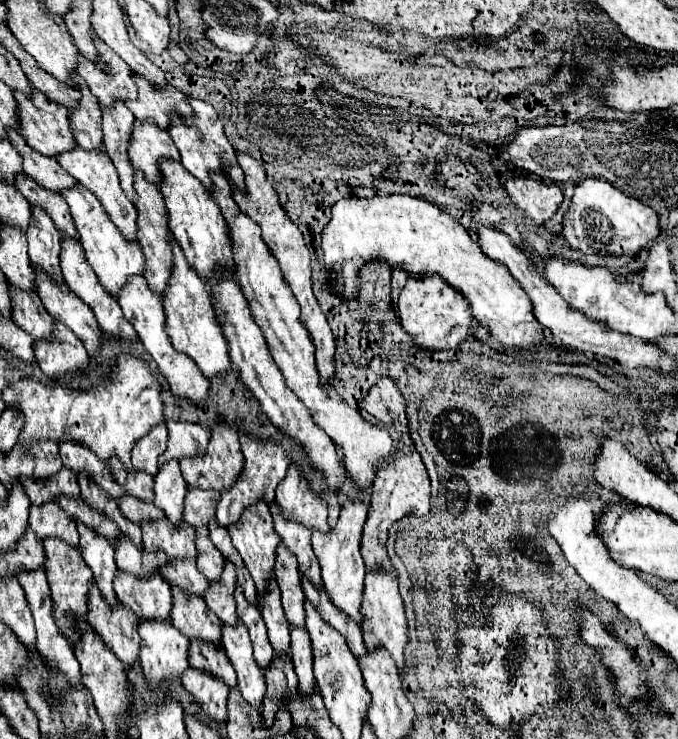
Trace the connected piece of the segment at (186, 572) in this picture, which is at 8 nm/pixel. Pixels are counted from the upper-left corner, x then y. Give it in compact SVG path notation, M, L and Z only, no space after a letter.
M181 557L181 561L169 561L169 565L165 565L165 569L161 569L161 575L167 583L177 585L177 587L185 589L187 593L203 595L203 591L209 587L209 581L197 569L195 561L197 561L195 557L193 557L193 561L185 561L185 557Z

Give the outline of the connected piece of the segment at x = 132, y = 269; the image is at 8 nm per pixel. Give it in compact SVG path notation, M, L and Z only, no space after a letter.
M77 187L77 189L65 189L63 199L69 205L77 235L79 235L79 243L85 249L85 257L89 261L89 265L93 267L93 271L99 277L99 283L113 295L117 297L121 287L127 283L129 275L141 275L143 267L145 267L145 259L143 253L139 249L137 243L127 241L121 231L113 225L113 221L109 219L109 215L103 211L101 201L97 201L97 197L93 197L93 193L89 193L85 187Z

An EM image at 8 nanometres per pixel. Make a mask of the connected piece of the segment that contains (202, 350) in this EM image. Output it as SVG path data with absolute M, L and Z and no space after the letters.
M169 233L169 245L173 245L173 275L169 277L169 289L165 289L165 297L163 297L165 331L169 333L171 345L179 353L191 357L201 369L201 373L205 373L205 377L215 377L217 373L223 373L233 367L227 341L221 333L221 327L217 325L205 283L197 277L195 269L185 261L183 249L177 245L171 233Z

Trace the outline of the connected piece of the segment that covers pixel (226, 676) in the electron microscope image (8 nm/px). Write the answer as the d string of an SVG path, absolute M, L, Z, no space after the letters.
M191 641L189 643L189 665L201 671L209 671L215 677L223 679L229 687L237 685L237 675L225 651L213 649L213 645L205 645L205 641Z

